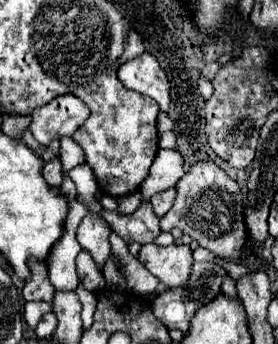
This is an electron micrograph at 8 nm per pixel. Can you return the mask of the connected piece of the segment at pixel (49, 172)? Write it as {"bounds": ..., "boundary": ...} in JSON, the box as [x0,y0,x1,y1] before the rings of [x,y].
{"bounds":[43,157,63,186],"boundary":[[[56,157],[46,162],[43,175],[51,186],[61,185],[63,182],[63,169],[60,159]]]}

